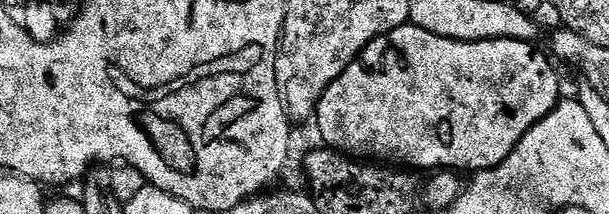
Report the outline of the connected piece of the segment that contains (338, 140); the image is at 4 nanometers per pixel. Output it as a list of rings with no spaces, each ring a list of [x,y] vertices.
[[[409,23],[406,25],[399,25],[396,29],[390,30],[386,36],[381,35],[379,37],[375,37],[374,40],[370,44],[365,47],[365,49],[360,52],[359,57],[356,60],[351,61],[350,64],[346,67],[346,71],[342,71],[342,75],[338,79],[334,79],[334,83],[330,83],[330,87],[327,91],[322,95],[322,99],[316,105],[316,111],[314,114],[314,122],[316,121],[316,125],[320,128],[320,137],[325,146],[330,149],[335,149],[337,151],[343,151],[345,154],[351,155],[356,159],[380,159],[380,156],[384,157],[393,157],[393,162],[403,163],[405,166],[411,167],[413,170],[416,169],[428,169],[427,171],[461,171],[460,169],[472,169],[471,171],[492,171],[495,170],[496,166],[501,165],[504,160],[510,155],[510,151],[514,151],[514,147],[518,144],[518,142],[522,139],[522,135],[526,135],[526,131],[530,131],[530,127],[534,127],[541,121],[543,117],[548,116],[549,113],[553,112],[557,108],[556,104],[560,101],[560,77],[556,74],[556,69],[554,66],[548,62],[550,60],[549,54],[547,52],[539,53],[536,50],[537,46],[535,44],[529,43],[527,41],[515,41],[514,39],[510,39],[509,37],[493,37],[490,41],[455,41],[454,39],[450,39],[449,37],[443,37],[442,35],[438,35],[437,33],[431,33],[430,31],[426,31],[420,26],[419,23]]]

